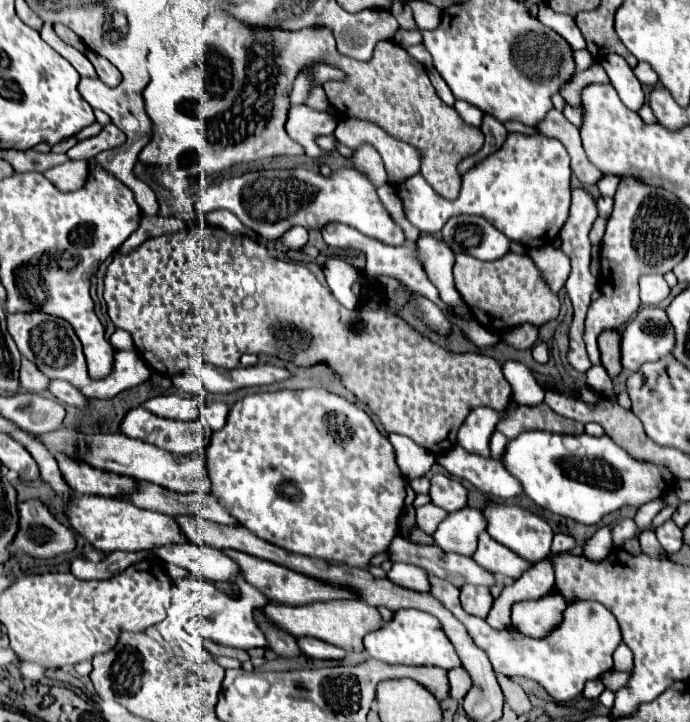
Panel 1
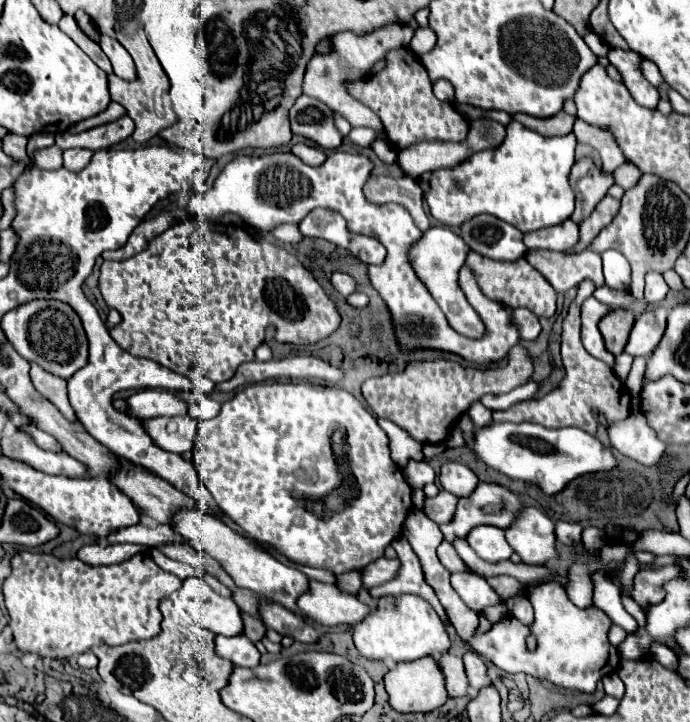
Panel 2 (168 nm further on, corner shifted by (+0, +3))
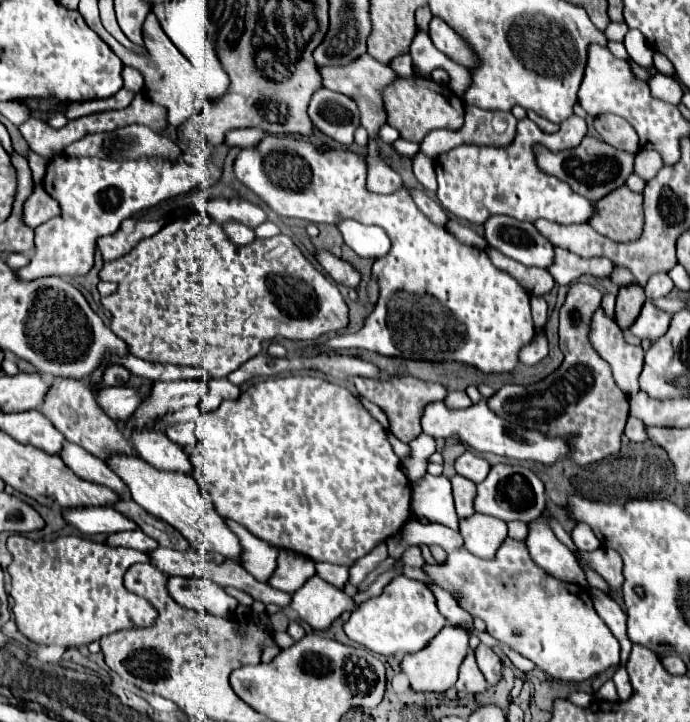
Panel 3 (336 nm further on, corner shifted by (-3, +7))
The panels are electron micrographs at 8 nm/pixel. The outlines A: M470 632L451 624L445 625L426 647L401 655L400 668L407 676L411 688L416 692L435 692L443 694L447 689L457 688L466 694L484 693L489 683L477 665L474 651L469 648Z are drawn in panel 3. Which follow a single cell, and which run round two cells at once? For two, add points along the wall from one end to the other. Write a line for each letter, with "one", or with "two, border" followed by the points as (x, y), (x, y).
A: two, border (469, 649), (458, 668), (454, 687)

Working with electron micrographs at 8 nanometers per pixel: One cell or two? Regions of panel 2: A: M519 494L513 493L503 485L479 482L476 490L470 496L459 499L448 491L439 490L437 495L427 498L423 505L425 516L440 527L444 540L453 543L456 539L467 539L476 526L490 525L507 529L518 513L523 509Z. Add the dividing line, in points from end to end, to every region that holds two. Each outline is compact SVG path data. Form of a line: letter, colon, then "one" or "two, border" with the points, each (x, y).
A: two, border (459, 500), (456, 503), (451, 519), (438, 525)

